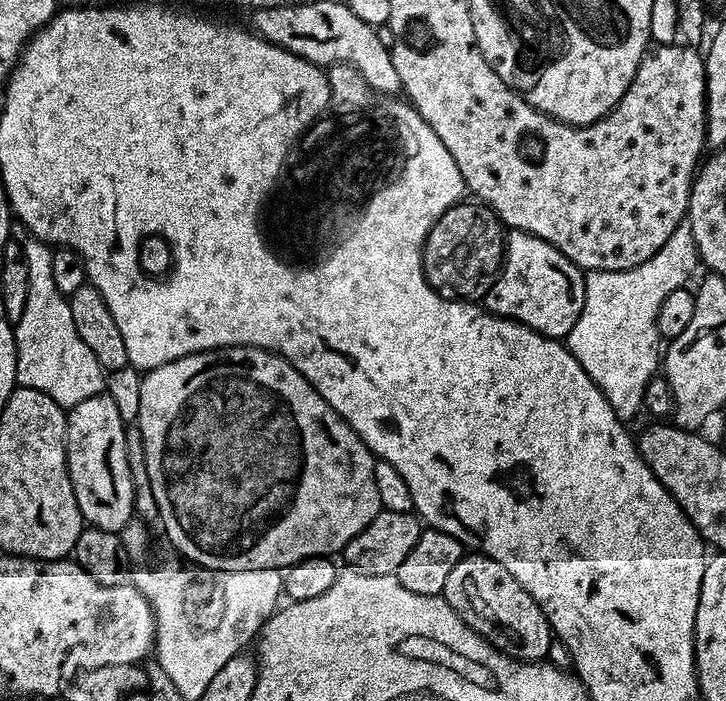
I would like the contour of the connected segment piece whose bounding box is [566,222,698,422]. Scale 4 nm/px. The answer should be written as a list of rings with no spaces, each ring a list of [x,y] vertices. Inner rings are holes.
[[[688,223],[679,224],[666,238],[662,250],[646,262],[633,268],[618,270],[617,272],[588,272],[584,278],[584,305],[582,314],[578,314],[578,322],[567,334],[566,346],[578,358],[578,366],[590,374],[590,378],[602,390],[606,402],[610,402],[610,410],[618,414],[618,418],[631,422],[636,415],[641,415],[644,406],[646,386],[652,376],[657,375],[662,364],[662,337],[658,330],[658,309],[666,297],[674,290],[685,287],[689,283],[692,271],[698,268],[696,243],[692,227]]]

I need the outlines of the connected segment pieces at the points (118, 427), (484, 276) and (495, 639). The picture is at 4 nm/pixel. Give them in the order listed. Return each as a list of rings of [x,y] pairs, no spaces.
[[[107,394],[94,398],[86,398],[86,402],[78,402],[78,406],[67,409],[68,425],[64,445],[68,451],[68,473],[74,490],[74,498],[78,498],[78,510],[91,527],[101,528],[107,532],[123,533],[124,527],[133,519],[133,488],[130,466],[126,458],[125,422],[118,414],[118,406]]]
[[[461,202],[445,210],[424,240],[424,278],[438,295],[447,300],[483,301],[500,275],[504,262],[505,225],[487,204],[471,203]]]
[[[466,554],[454,566],[454,570],[446,578],[442,598],[477,634],[494,645],[502,654],[511,656],[513,660],[525,662],[540,662],[545,659],[550,650],[550,642],[554,638],[548,619],[526,590],[498,562],[488,556]]]

